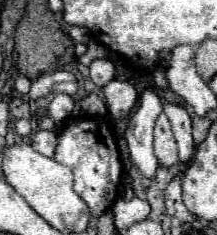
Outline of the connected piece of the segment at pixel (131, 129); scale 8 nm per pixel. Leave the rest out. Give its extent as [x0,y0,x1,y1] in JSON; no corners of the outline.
[125,90,163,178]

